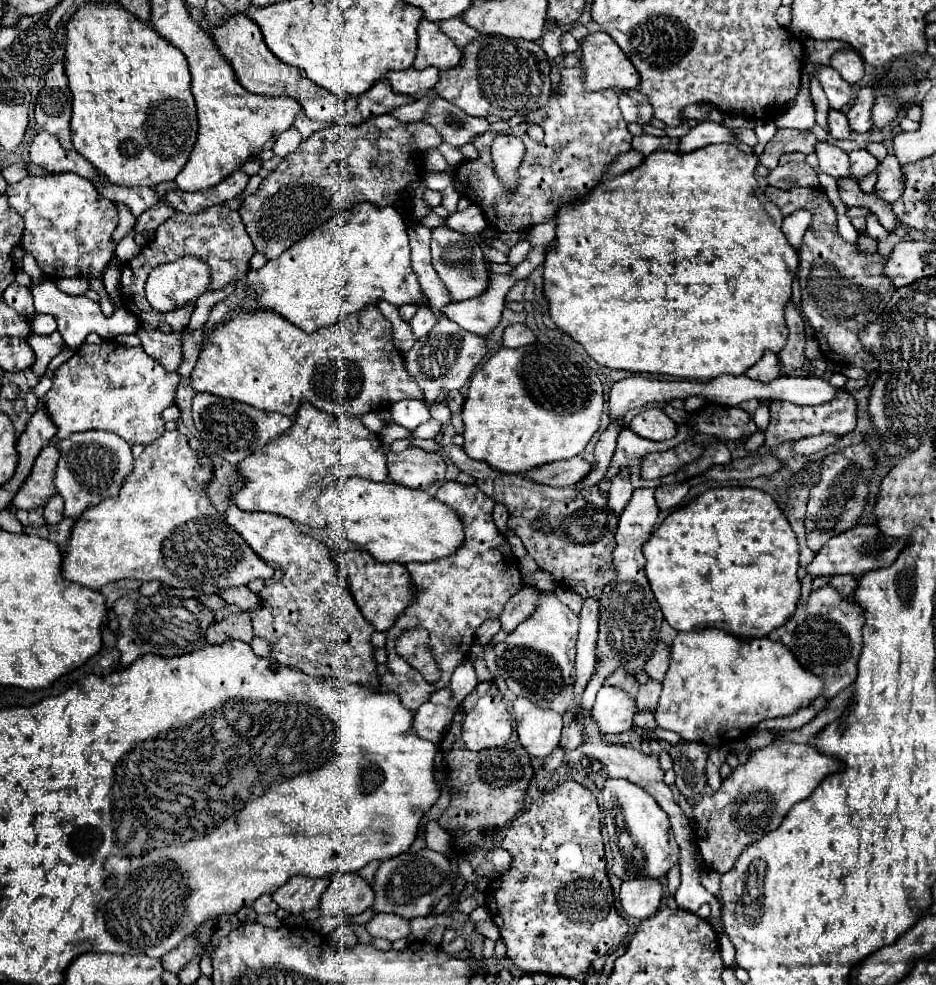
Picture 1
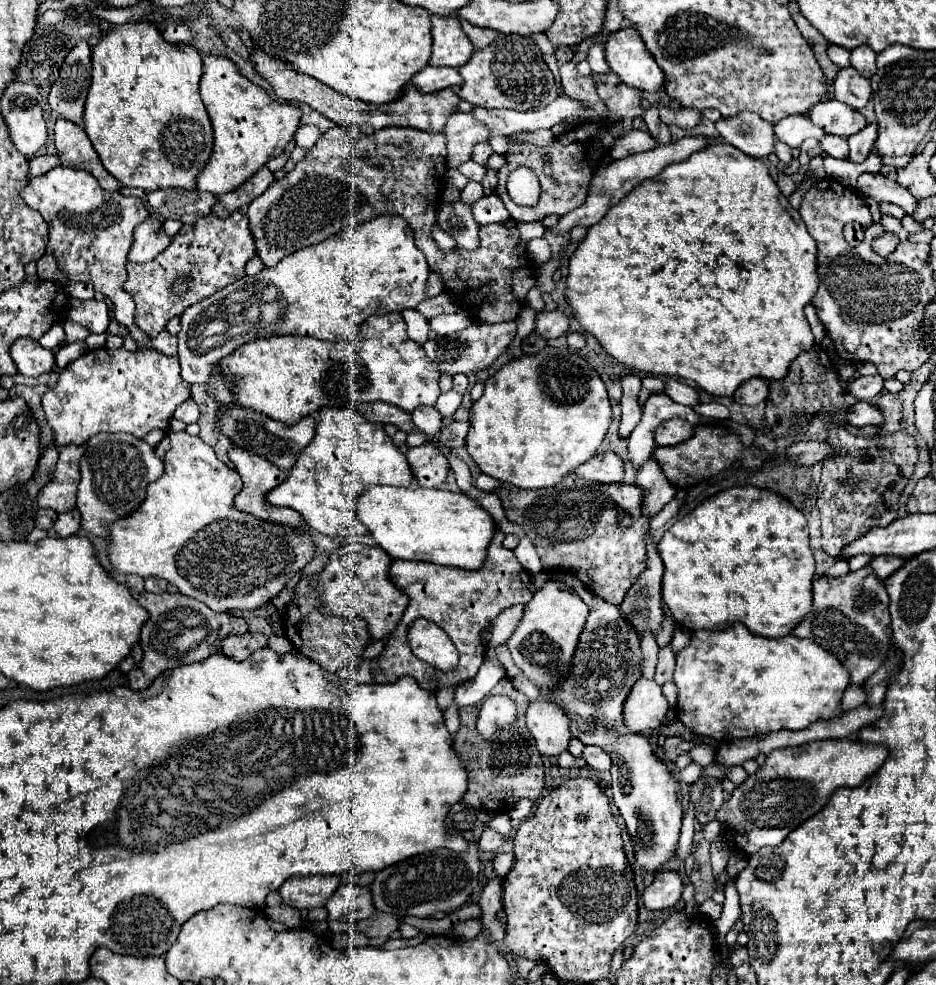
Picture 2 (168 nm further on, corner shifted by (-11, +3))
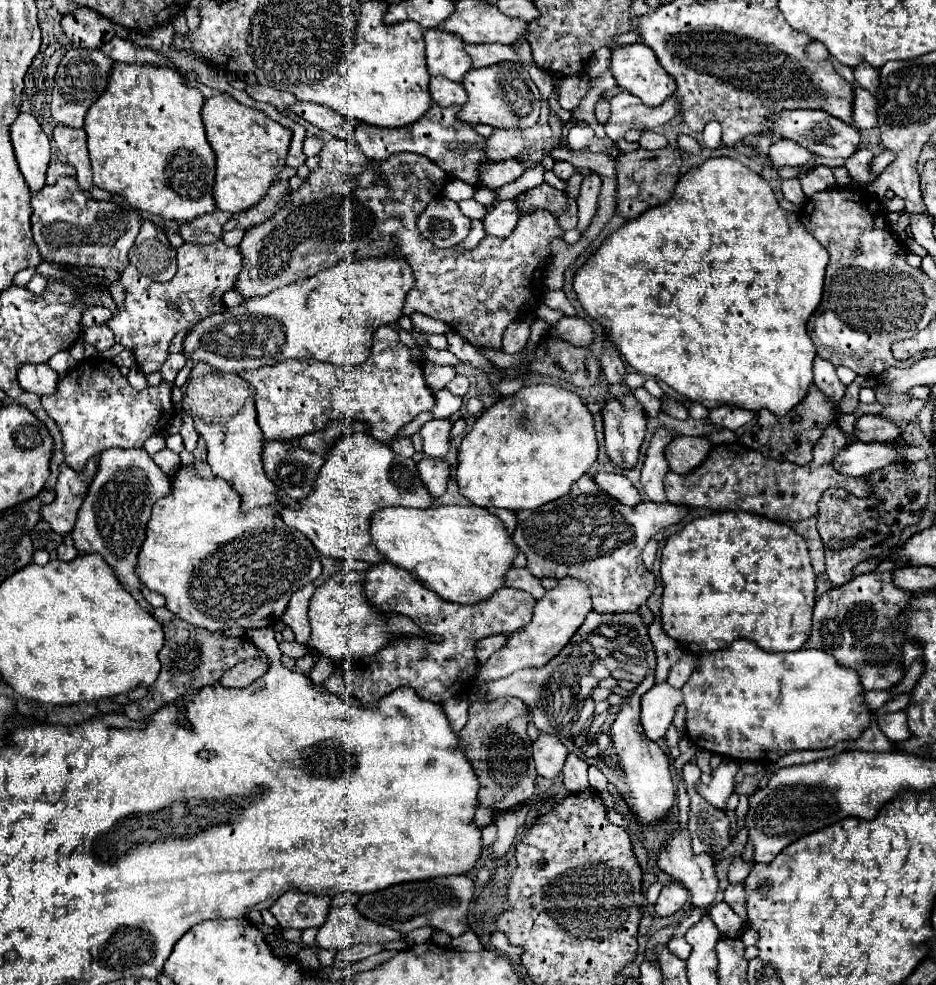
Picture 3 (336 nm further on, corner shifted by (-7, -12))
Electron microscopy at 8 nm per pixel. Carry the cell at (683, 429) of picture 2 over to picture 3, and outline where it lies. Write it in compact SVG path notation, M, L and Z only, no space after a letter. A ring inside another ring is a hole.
M675 437L667 447L667 461L673 473L687 475L697 469L713 449L713 443L707 437Z

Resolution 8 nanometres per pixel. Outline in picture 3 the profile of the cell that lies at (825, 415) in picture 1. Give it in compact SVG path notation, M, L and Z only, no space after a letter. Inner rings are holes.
M863 415L855 425L857 439L869 441L895 441L901 435L901 429L895 421L885 419L883 415Z

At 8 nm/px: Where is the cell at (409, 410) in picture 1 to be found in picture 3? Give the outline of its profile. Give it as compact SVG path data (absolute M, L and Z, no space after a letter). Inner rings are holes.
M433 419L423 425L423 453L429 457L443 459L449 451L451 443L451 421L449 419Z

